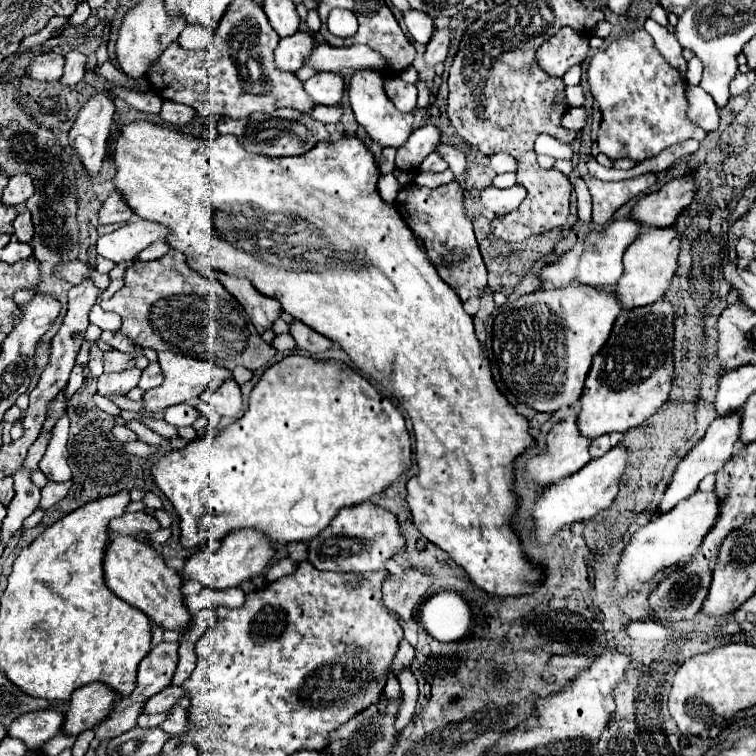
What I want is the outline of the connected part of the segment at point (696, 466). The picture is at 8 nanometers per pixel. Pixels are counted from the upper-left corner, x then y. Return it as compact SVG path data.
M740 409L738 411L732 411L728 415L718 415L712 425L708 427L704 439L678 463L676 467L676 473L674 473L674 479L672 483L668 485L666 493L664 493L664 499L660 503L660 509L658 513L664 513L668 509L672 509L676 503L680 503L682 499L694 495L698 491L698 483L710 475L710 473L716 473L720 467L724 467L724 463L728 463L728 459L732 459L734 455L734 445L740 441Z

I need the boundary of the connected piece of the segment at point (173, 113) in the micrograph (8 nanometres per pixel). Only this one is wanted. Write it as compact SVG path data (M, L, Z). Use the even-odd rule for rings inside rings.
M164 101L162 103L162 111L160 111L160 117L170 123L170 125L176 125L176 127L182 127L182 125L188 125L192 123L196 111L188 105L180 105L180 103L174 103L174 101Z

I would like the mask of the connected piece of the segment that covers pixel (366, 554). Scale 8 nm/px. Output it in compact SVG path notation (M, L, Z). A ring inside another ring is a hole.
M370 501L356 507L342 509L332 523L310 541L308 561L320 571L344 571L344 573L368 573L382 569L384 561L400 555L406 547L406 537L400 529L396 515Z

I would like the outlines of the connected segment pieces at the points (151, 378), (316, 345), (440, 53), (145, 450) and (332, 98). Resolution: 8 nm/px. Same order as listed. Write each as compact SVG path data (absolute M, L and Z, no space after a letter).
M150 363L150 365L144 369L144 373L142 373L142 379L140 379L138 387L140 387L142 391L150 391L150 389L158 387L162 381L164 381L164 377L162 377L160 365L158 365L158 363Z
M294 321L290 325L290 333L296 339L298 347L308 351L308 353L322 353L322 351L328 351L330 347L334 347L334 343L330 339L326 339L324 335L312 331L308 325L304 325L300 321Z
M450 27L444 29L436 29L436 33L432 35L430 43L426 45L426 53L424 53L424 61L428 63L442 63L448 55L448 47L450 47Z
M132 441L132 443L126 443L126 447L128 447L130 453L134 453L138 457L150 457L150 455L154 455L158 451L156 447L152 447L152 445L144 443L144 441Z
M320 71L304 83L304 89L318 105L338 105L344 93L344 79L336 73Z

